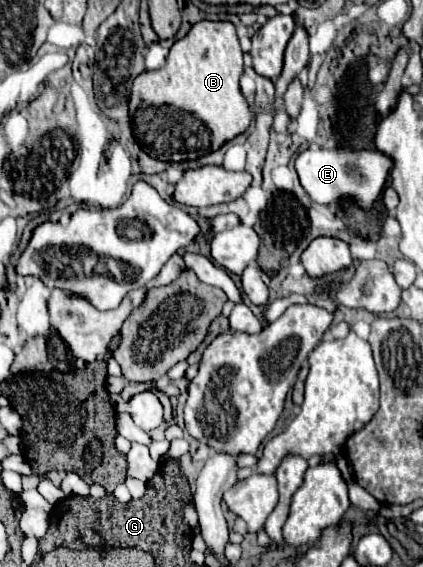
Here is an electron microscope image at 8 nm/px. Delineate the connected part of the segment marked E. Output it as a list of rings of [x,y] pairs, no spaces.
[[[310,145],[308,149],[300,151],[296,157],[296,171],[304,191],[316,203],[332,203],[342,197],[352,197],[358,207],[370,209],[374,201],[380,197],[388,171],[392,167],[390,157],[380,151],[332,151],[320,149],[318,145]]]

